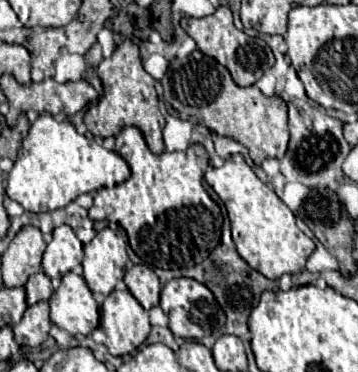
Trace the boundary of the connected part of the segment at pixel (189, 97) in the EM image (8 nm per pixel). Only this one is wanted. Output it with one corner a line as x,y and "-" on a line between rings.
195,50
187,58
175,58
161,80
163,102
169,114
189,120
193,124
205,124
211,132
229,136
247,146
255,166
261,166
265,158
283,158
289,143
287,104
283,98
267,98
255,86
241,88
233,82
229,70
217,60

